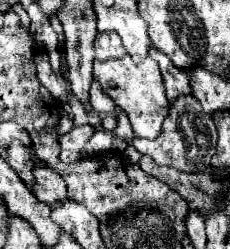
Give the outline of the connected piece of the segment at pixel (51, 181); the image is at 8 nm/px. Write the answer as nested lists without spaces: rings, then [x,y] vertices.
[[[35,167],[35,185],[33,185],[35,197],[47,205],[57,205],[67,199],[65,181],[59,173],[55,173],[49,167]]]

